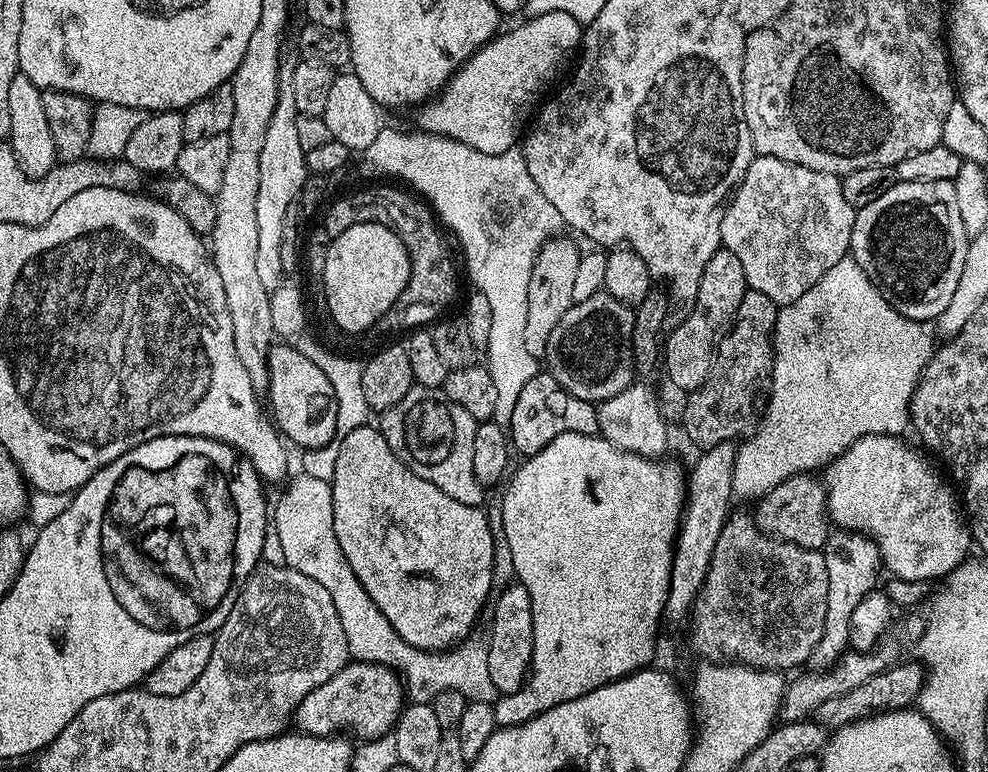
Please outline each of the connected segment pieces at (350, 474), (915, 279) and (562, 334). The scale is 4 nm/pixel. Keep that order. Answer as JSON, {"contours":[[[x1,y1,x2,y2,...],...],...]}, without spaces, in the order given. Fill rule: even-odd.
{"contours":[[[371,423,363,424,358,430,350,430,350,434,339,437,338,440,340,445,338,463,334,466,334,478,330,481,334,494,334,535,338,538,338,546,342,546,342,554,346,554,346,562,350,562,350,570,354,570,366,594,370,594,374,606,382,610,386,622,394,626,394,630,407,644,427,652,454,648,460,641,467,640,473,635,472,627,475,626,476,619,479,618,480,611,484,608,484,603,488,604,493,595,492,571,494,570,497,537,488,521,488,512,483,507,475,508,466,506,466,502,454,502,454,498,442,494,442,490,438,490,434,482,426,482,426,478,418,478,414,470,410,470,392,453,383,431,379,427,372,427]],[[901,180,893,182,882,198,857,211,850,255,901,314,932,322,950,306,969,239,958,215,958,198,951,180]],[[609,292,577,300,562,322,554,326,554,334,548,339,547,371,570,394,583,400,599,402,622,394,634,383,634,353,632,331,635,314,629,305,615,300]]]}

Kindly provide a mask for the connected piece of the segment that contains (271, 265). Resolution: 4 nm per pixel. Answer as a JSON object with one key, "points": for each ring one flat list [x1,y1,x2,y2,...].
{"points":[[284,66,280,70,278,102,274,106,270,126,266,126,266,142,262,142,262,150,258,154,258,198,254,202,254,215,258,218,257,269,262,286,266,286,269,294,286,276,282,268,282,230,284,224,288,223,287,207,304,191,304,184,310,175,304,161,304,147,302,142,298,142,297,115,292,89,292,68]]}

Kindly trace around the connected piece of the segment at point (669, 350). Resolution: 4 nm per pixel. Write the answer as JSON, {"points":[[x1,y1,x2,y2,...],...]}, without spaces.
{"points":[[721,247,706,262,706,270,702,270,702,282,698,282,698,298,687,309,688,317,673,330,665,335,662,340,662,368,668,375,668,380,676,388,681,388,684,394,694,391,706,378,712,369,712,358,716,354,716,342,725,331,726,325,736,315,738,305,742,303,742,298,750,291,746,282,746,273,742,271,742,262,735,254,730,254,730,250]]}

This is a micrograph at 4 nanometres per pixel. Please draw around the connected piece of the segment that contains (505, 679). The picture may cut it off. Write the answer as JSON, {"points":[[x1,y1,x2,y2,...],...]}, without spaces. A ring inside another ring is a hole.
{"points":[[519,582,509,583,495,597,492,607,492,628,488,634,487,661,490,680,497,693,508,695,519,692,531,669,533,646,533,611,530,610,530,596]]}

